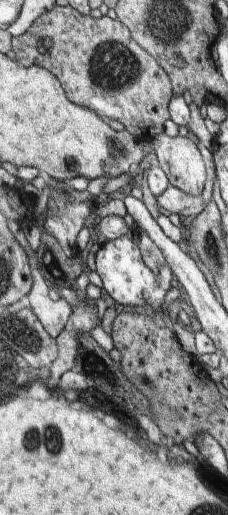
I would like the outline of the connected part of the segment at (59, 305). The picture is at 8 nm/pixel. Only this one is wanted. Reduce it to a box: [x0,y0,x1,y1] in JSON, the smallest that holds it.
[25,247,71,338]

